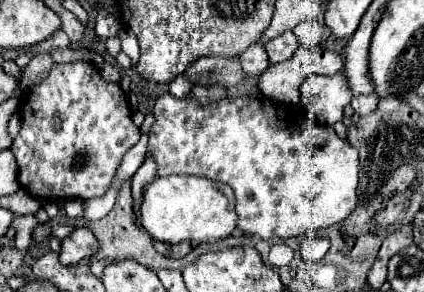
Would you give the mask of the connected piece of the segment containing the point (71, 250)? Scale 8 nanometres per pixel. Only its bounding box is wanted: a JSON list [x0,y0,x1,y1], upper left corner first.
[60,228,96,266]

